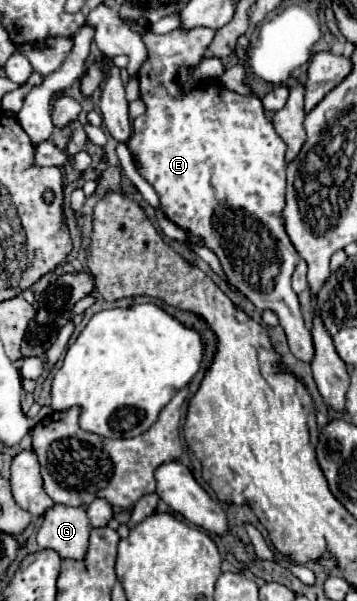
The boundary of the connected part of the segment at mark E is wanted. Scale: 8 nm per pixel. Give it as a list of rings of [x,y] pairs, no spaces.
[[[194,28],[194,32],[174,30],[164,36],[146,32],[142,38],[150,52],[148,62],[138,74],[140,98],[146,102],[146,114],[134,120],[134,134],[128,142],[138,172],[158,192],[162,212],[182,230],[204,238],[206,246],[220,258],[230,282],[256,308],[272,310],[288,336],[292,354],[304,362],[310,362],[314,358],[314,344],[310,340],[310,330],[304,326],[298,296],[290,286],[290,276],[300,256],[294,252],[294,246],[282,228],[280,216],[286,204],[286,144],[282,144],[282,138],[274,132],[274,126],[264,116],[264,106],[256,96],[240,96],[220,84],[212,84],[208,88],[198,86],[192,92],[182,94],[194,68],[206,52],[206,42],[212,42],[214,38],[210,28]]]

